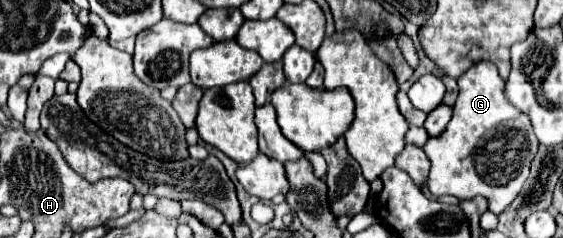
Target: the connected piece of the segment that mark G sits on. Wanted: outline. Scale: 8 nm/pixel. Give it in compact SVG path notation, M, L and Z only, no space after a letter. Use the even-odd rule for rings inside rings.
M475 63L467 73L463 73L457 79L457 83L459 95L447 129L439 137L431 137L423 147L427 157L431 159L429 191L435 197L453 195L457 199L473 199L481 195L489 201L489 210L499 215L519 195L523 183L527 181L529 167L537 153L539 141L533 133L529 117L521 113L517 107L513 107L509 99L503 97L505 85L493 63ZM509 135L513 135L515 141L509 141ZM489 137L491 155L471 155L477 147L485 151Z

